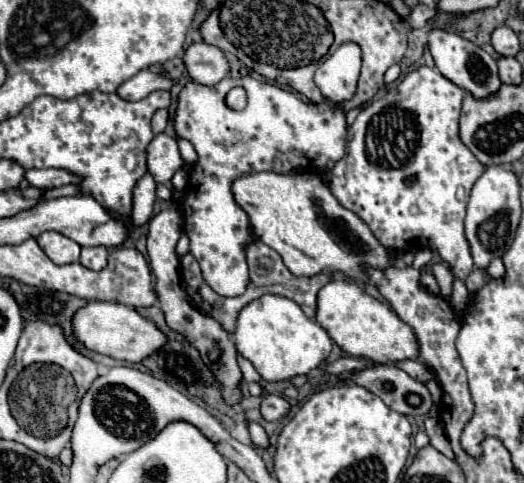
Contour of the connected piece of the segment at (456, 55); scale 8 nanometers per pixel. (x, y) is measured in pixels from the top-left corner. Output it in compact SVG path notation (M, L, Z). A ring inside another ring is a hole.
M430 29L428 33L428 49L434 57L434 63L438 67L438 71L450 79L456 87L468 91L474 99L486 99L490 95L496 95L502 87L502 81L498 77L498 65L496 61L478 45L474 45L472 41L462 39L456 33L448 33L442 29Z

